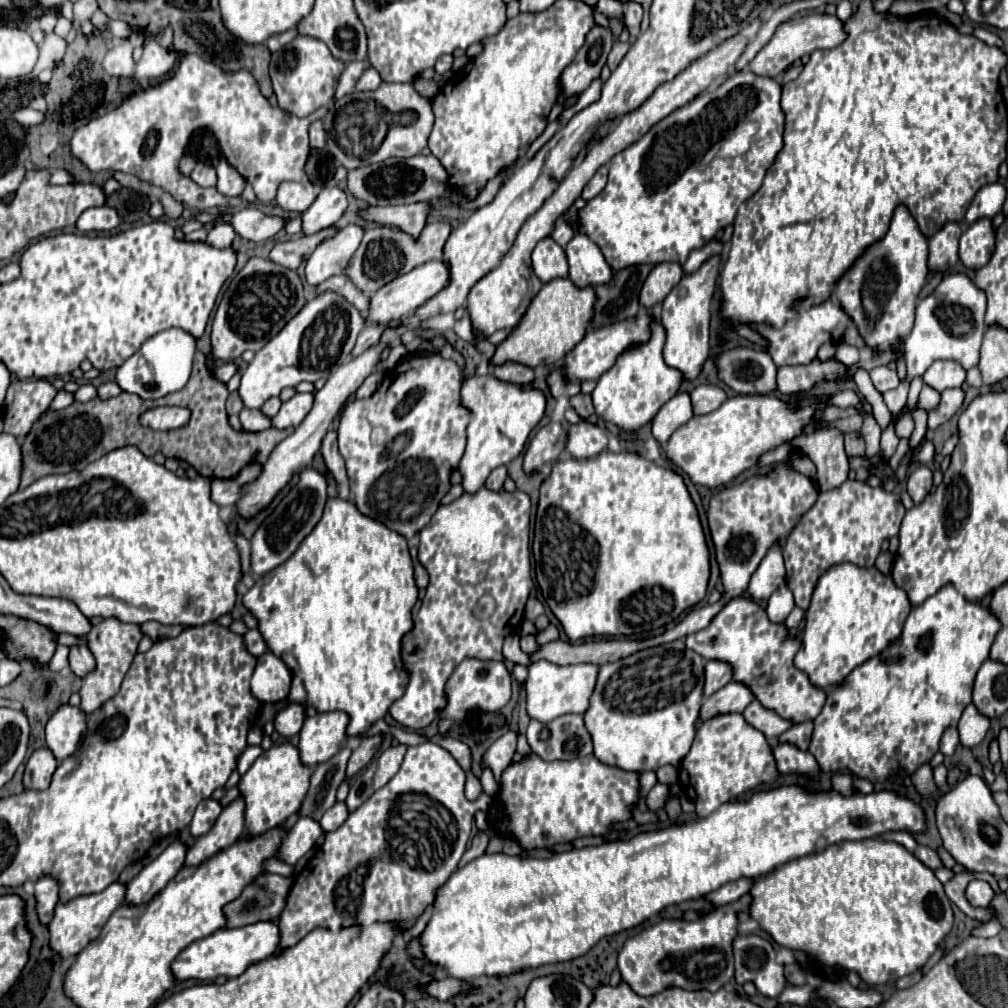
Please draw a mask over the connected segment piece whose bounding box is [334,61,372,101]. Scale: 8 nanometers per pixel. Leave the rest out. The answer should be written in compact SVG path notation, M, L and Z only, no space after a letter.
M352 61L352 63L346 63L346 69L344 73L340 75L338 79L338 89L336 89L336 95L334 95L334 101L338 101L340 97L344 95L350 95L356 91L356 83L360 79L360 75L370 69L370 61Z

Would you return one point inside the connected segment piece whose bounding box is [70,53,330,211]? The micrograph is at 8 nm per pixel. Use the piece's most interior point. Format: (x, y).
(266, 144)

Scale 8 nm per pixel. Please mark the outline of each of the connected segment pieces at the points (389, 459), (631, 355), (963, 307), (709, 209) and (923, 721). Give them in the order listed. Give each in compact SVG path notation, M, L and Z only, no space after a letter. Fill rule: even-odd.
M410 353L410 359L404 359L386 373L374 395L350 399L340 413L338 445L346 461L356 507L406 539L414 537L436 513L438 503L450 491L450 471L458 469L464 455L466 427L472 419L472 411L462 405L460 381L462 371L456 361L444 359L440 353Z
M654 323L650 341L622 353L618 361L614 363L614 367L608 369L598 379L596 389L592 391L592 401L594 401L596 413L604 421L610 421L624 431L634 431L646 425L658 413L658 409L676 395L682 383L682 375L680 371L664 363L662 347L664 347L664 329L660 323Z
M948 273L934 287L934 291L920 299L916 307L916 321L910 335L904 339L904 359L906 359L906 379L892 391L884 393L884 401L894 417L898 417L906 407L906 397L912 379L926 373L926 369L938 359L956 359L964 369L978 365L978 353L984 337L984 311L986 295L966 273Z
M742 71L730 75L718 87L700 93L690 103L664 117L644 137L612 157L608 185L598 197L590 199L586 207L578 211L580 231L598 243L614 271L640 263L658 265L664 261L676 261L684 265L690 251L700 249L704 243L712 241L718 229L724 229L734 221L738 207L760 189L766 171L772 167L780 149L784 147L786 119L780 107L780 97L782 85L776 79L760 77L752 71ZM746 119L756 119L760 129L752 139L750 151L742 157L742 167L732 167L728 163L726 167L714 167L720 139L728 129Z
M942 587L938 593L934 593L932 597L928 597L922 605L914 607L904 623L904 631L902 631L902 637L900 637L900 643L894 643L892 647L888 647L888 653L890 653L890 661L896 665L896 669L886 669L882 671L882 657L872 657L868 659L868 663L862 663L860 667L856 667L852 671L852 675L848 675L848 679L844 681L844 685L840 689L832 689L828 691L828 701L822 709L822 713L814 719L816 723L816 731L812 735L812 743L810 743L810 753L816 757L820 769L824 771L850 771L852 775L856 777L864 777L864 779L870 779L870 781L882 781L886 779L890 773L896 773L898 767L904 767L906 773L914 773L916 767L920 767L922 763L928 763L932 759L932 755L938 751L938 743L940 743L940 737L944 733L946 727L956 727L958 725L958 719L964 711L964 707L972 701L972 683L974 683L974 677L976 677L976 671L980 669L980 665L988 659L990 655L990 647L998 635L998 631L1002 629L1002 623L998 621L998 617L982 607L980 603L974 603L974 601L968 601L956 587Z

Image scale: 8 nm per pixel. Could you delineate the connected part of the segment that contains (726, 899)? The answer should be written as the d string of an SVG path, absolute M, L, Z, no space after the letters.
M738 879L738 881L726 883L724 887L712 891L712 895L708 895L708 899L718 907L728 905L728 903L738 901L742 895L746 895L750 891L750 885L752 885L752 879Z

